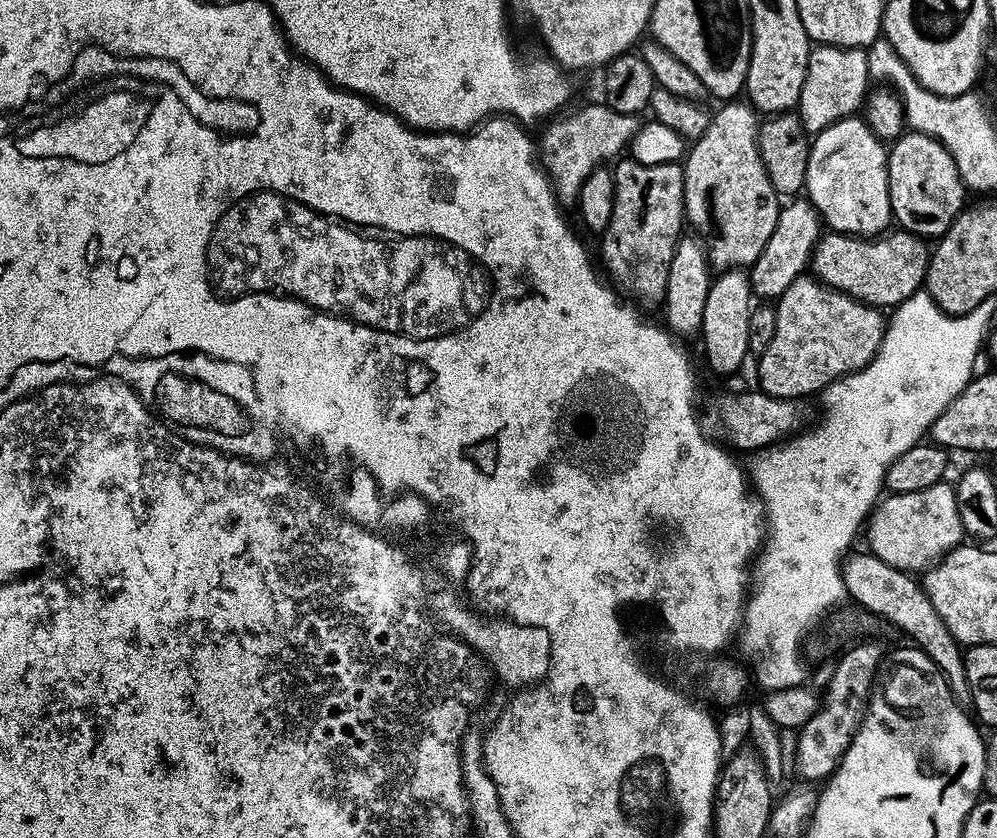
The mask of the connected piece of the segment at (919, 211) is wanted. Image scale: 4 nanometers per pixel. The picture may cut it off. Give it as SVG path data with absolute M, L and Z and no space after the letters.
M908 130L891 145L888 153L888 189L892 199L892 214L899 227L909 232L915 232L921 238L939 238L951 226L951 222L965 207L966 189L958 174L958 166L947 148L939 139L925 135L923 132Z

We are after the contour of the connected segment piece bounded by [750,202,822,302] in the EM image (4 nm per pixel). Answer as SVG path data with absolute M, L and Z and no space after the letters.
M807 202L781 207L780 217L776 223L774 234L770 234L770 242L762 250L762 254L750 266L750 288L757 296L765 296L768 302L775 301L805 271L813 248L822 235L822 224L816 215L816 209Z

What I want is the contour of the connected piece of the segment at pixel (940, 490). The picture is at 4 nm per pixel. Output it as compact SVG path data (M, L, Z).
M948 482L935 484L926 490L918 490L914 494L885 495L877 503L870 519L867 521L866 536L867 532L867 547L872 553L878 558L882 558L882 562L890 562L890 566L913 574L920 574L931 568L949 550L960 547L966 536L956 500L956 489L951 483L948 484Z

